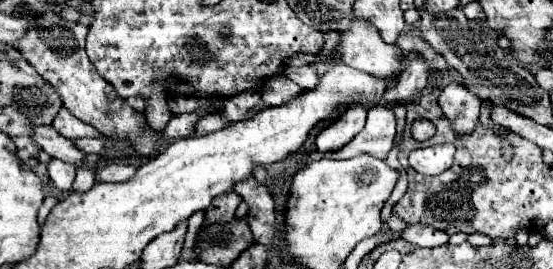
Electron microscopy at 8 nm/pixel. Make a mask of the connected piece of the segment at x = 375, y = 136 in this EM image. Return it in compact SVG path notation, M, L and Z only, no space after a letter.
M373 105L373 107L369 107L365 127L359 131L359 135L355 135L355 139L351 139L351 143L347 143L345 147L331 151L331 153L313 151L303 163L277 173L277 181L293 177L299 169L303 169L307 163L311 163L315 159L351 159L361 153L373 155L377 159L385 159L387 153L391 151L393 139L395 139L395 115L393 115L391 107Z

